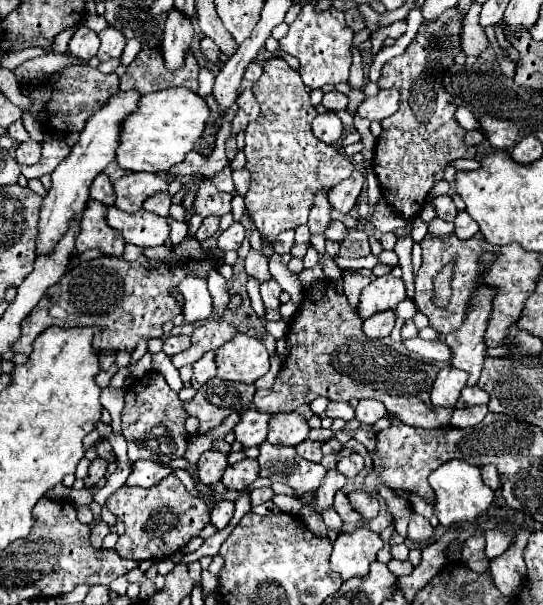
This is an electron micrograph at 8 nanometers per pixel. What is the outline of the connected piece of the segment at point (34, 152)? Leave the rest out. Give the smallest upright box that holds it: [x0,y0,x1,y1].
[16,140,40,166]

